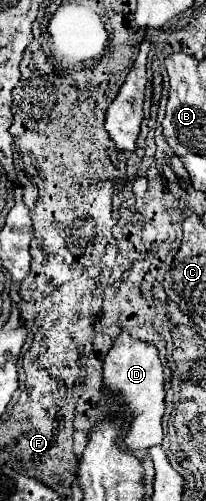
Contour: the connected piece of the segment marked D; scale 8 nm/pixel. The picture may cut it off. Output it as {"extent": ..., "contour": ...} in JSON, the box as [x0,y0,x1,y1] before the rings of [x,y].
{"extent":[104,331,164,451],"contour":[[[122,331],[110,351],[104,357],[104,387],[110,393],[122,395],[126,407],[132,411],[134,419],[130,431],[124,439],[130,451],[136,449],[150,449],[152,445],[160,445],[164,431],[162,431],[162,415],[164,415],[164,371],[158,359],[156,345],[148,341],[132,339],[128,331]]]}

